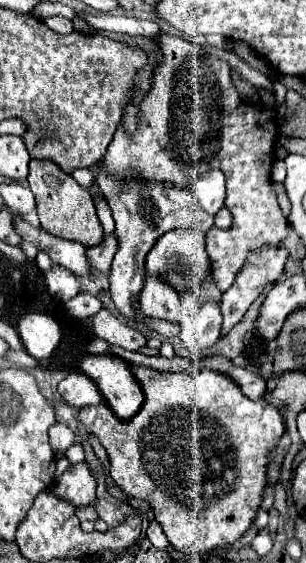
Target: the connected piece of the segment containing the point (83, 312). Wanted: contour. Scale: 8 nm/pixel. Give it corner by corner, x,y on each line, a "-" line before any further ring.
79,293
75,299
67,303
67,309
69,309
69,315
75,319
89,319
101,309
101,299
89,293

